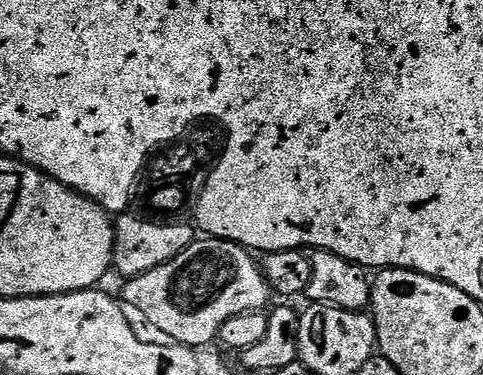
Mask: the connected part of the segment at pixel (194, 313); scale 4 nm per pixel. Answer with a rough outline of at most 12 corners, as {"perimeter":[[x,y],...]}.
{"perimeter":[[197,238],[123,302],[201,349],[270,288],[253,252]]}

